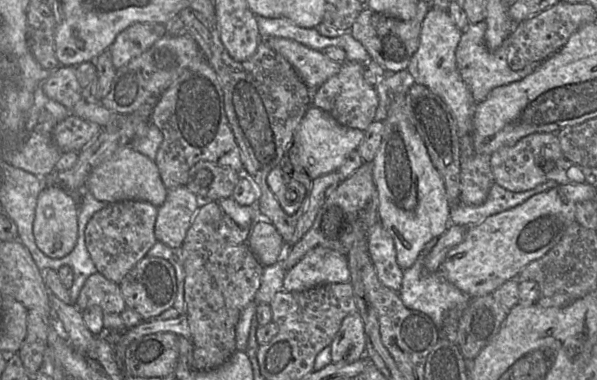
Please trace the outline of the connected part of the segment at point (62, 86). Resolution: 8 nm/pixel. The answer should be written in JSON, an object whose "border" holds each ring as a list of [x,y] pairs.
{"border":[[[59,66],[48,74],[41,86],[47,97],[69,110],[83,99],[75,66]]]}

